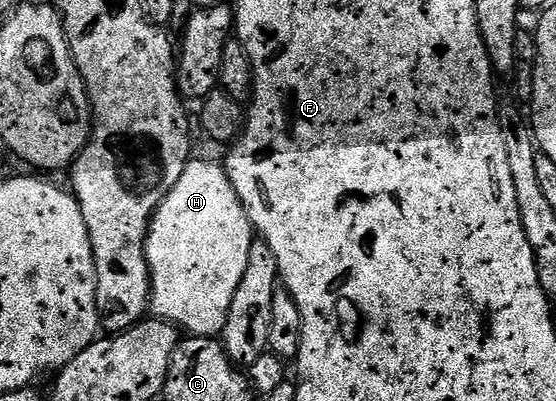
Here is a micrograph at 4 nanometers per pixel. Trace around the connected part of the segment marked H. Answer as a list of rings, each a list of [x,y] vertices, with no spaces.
[[[198,158],[187,163],[181,180],[173,184],[151,217],[151,227],[147,230],[147,267],[151,269],[149,310],[154,317],[170,322],[188,335],[209,338],[223,333],[229,304],[233,304],[233,292],[237,292],[237,284],[241,284],[241,276],[245,276],[245,264],[249,264],[253,231],[226,169],[220,163],[218,166]]]

